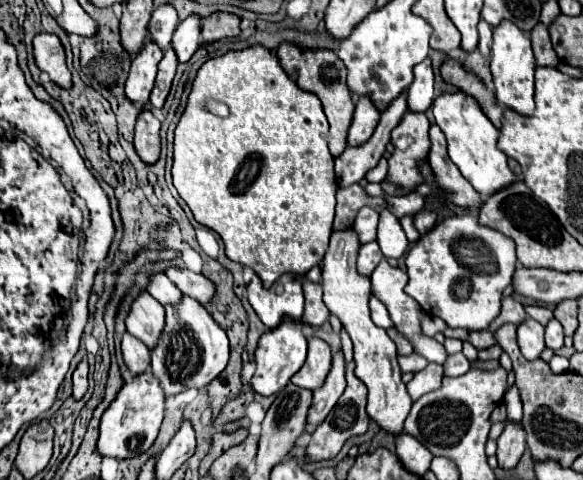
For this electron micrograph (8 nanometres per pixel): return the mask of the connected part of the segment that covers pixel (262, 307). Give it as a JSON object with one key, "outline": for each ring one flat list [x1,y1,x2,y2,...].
{"outline":[[285,273,267,289,263,287,263,281,253,275,251,283,247,285,247,299,257,315,263,319,263,323,271,329,279,325,283,315,303,315,303,277,295,273]]}

